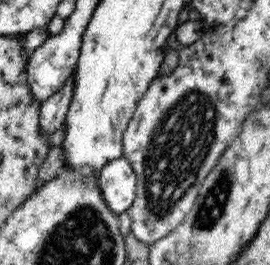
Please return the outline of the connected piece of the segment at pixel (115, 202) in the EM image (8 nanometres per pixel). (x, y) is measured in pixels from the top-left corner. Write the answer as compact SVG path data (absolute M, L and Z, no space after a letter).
M127 157L110 160L100 170L99 187L107 206L115 214L123 214L136 197L136 174Z

